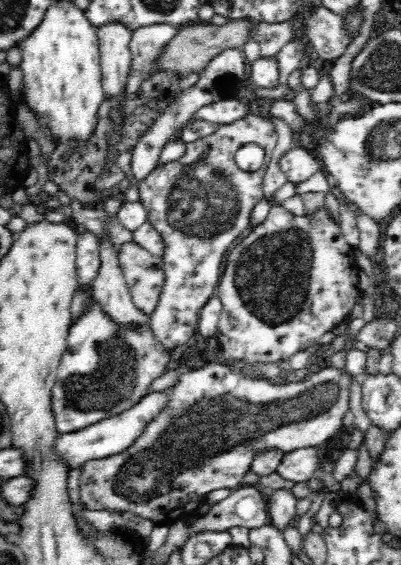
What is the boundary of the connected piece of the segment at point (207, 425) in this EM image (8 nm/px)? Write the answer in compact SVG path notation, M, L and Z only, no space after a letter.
M217 360L190 369L181 374L178 384L168 390L166 407L146 425L128 449L82 465L79 480L82 505L88 510L131 512L151 520L154 525L168 527L182 521L184 516L199 514L208 493L241 486L240 481L251 471L256 454L267 449L286 453L294 451L294 448L326 444L349 413L351 379L345 368L332 365L310 373L302 381L290 383L284 379L250 379L243 371Z

